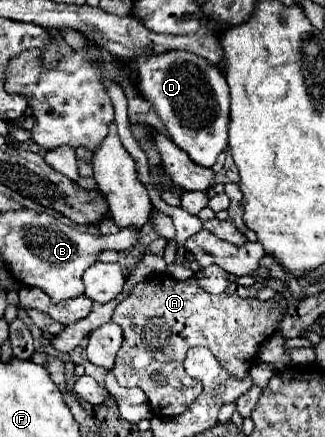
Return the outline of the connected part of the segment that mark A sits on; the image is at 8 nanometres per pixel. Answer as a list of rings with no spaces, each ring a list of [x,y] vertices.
[[[160,275],[140,283],[118,303],[112,317],[124,331],[124,343],[112,373],[122,387],[140,387],[148,395],[156,417],[176,417],[202,393],[202,383],[184,371],[186,351],[202,345],[218,357],[218,363],[232,377],[248,377],[260,345],[278,329],[278,321],[286,311],[286,299],[276,297],[260,301],[228,293],[210,295],[198,285],[196,277],[178,281],[170,275]]]

